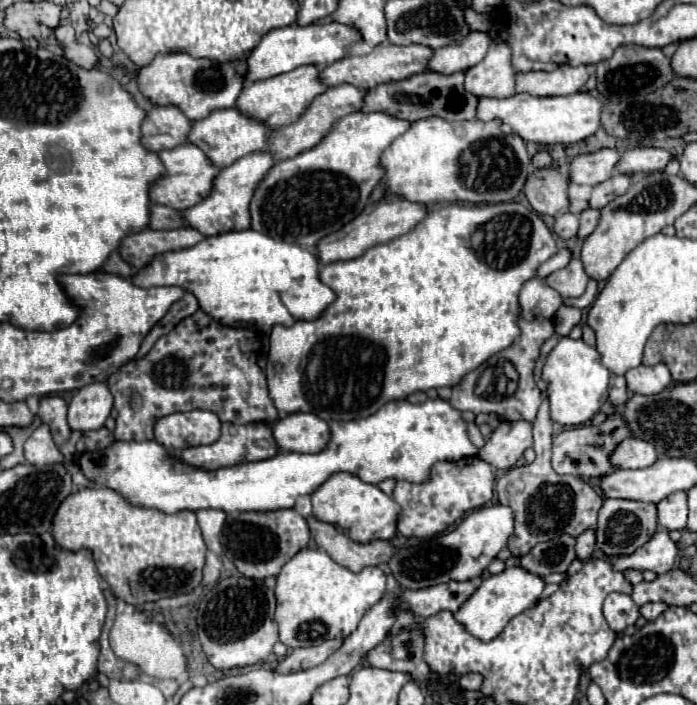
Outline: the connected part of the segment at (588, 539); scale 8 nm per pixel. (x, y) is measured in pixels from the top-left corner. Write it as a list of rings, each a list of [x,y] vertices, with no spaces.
[[[595,529],[583,531],[583,535],[577,537],[575,549],[577,549],[577,557],[579,559],[589,559],[591,553],[593,553],[593,549],[595,549]]]

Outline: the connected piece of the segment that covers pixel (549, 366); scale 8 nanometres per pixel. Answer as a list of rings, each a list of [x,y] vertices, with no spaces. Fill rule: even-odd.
[[[561,337],[557,347],[549,353],[541,377],[547,381],[551,417],[565,427],[591,421],[591,417],[597,415],[601,405],[609,399],[609,369],[601,363],[599,351],[587,345],[583,339],[575,341],[571,337]]]

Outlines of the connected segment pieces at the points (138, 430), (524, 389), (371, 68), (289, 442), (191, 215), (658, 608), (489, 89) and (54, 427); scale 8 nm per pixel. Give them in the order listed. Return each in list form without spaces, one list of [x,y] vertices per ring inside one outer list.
[[[197,311],[193,313],[191,317],[183,319],[171,333],[163,335],[157,339],[157,343],[153,345],[153,349],[139,361],[129,361],[125,367],[121,367],[117,373],[113,373],[109,379],[107,379],[107,385],[111,387],[111,393],[115,397],[115,409],[119,411],[117,415],[117,427],[115,427],[115,439],[119,441],[151,441],[153,439],[153,425],[157,419],[165,417],[165,415],[171,415],[171,413],[179,413],[179,411],[193,411],[193,409],[207,409],[207,411],[213,411],[215,415],[219,415],[221,421],[229,421],[229,423],[267,423],[267,425],[273,425],[277,421],[277,409],[269,397],[269,389],[267,389],[267,377],[265,373],[259,369],[257,365],[257,353],[259,353],[259,341],[255,337],[253,331],[249,329],[235,329],[235,327],[227,327],[227,325],[221,325],[219,321],[215,321],[211,315],[207,315],[205,311]]]
[[[519,319],[519,327],[521,327],[521,337],[511,347],[487,359],[481,367],[465,375],[463,381],[453,387],[449,401],[455,409],[473,411],[475,415],[497,413],[497,415],[503,415],[507,421],[535,419],[543,395],[533,381],[533,365],[543,341],[553,335],[555,327],[551,319],[533,319],[533,321]]]
[[[393,43],[377,45],[369,55],[351,55],[351,57],[345,57],[341,61],[335,61],[333,65],[327,65],[321,71],[321,79],[329,87],[335,87],[341,83],[351,83],[363,91],[369,91],[381,83],[401,81],[401,79],[413,77],[417,73],[423,73],[427,69],[427,63],[431,61],[431,55],[433,55],[433,49],[423,47],[423,45],[407,45],[407,47],[399,47]]]
[[[289,413],[273,425],[273,437],[283,451],[319,453],[329,441],[329,425],[311,413]]]
[[[257,151],[257,153],[249,153],[241,159],[237,159],[233,165],[221,169],[221,173],[217,175],[215,183],[213,183],[213,191],[207,199],[203,199],[201,203],[197,203],[191,209],[183,211],[183,217],[187,219],[187,223],[201,231],[203,235],[221,235],[221,233],[229,233],[229,231],[245,231],[251,229],[251,213],[249,213],[249,203],[251,203],[251,195],[255,193],[255,187],[259,187],[259,183],[265,179],[267,171],[271,171],[271,167],[277,161],[273,159],[273,155],[269,151]]]
[[[645,603],[643,607],[641,607],[641,615],[647,619],[647,621],[651,621],[651,619],[657,619],[663,611],[667,611],[667,603]]]
[[[493,41],[485,59],[467,69],[465,87],[477,97],[511,97],[517,93],[515,77],[511,47],[505,41]]]
[[[41,397],[37,415],[45,425],[49,425],[57,445],[69,439],[71,429],[67,425],[67,403],[61,397]]]

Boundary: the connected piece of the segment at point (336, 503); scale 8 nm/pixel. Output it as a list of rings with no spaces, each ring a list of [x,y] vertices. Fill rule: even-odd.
[[[335,473],[313,495],[313,517],[339,527],[357,543],[369,543],[375,539],[393,539],[399,517],[399,505],[385,495],[377,485],[363,483],[357,475]]]

